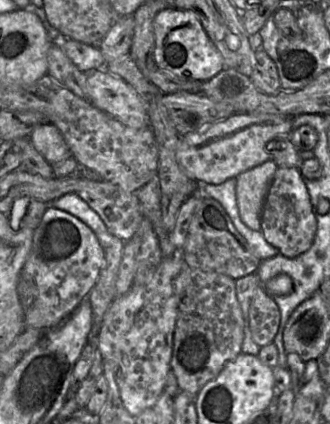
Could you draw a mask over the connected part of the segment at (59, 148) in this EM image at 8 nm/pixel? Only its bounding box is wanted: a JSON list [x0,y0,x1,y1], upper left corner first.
[29,124,72,165]

